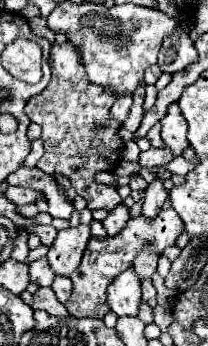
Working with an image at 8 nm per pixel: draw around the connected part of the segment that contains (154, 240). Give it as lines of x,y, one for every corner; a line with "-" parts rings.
166,201
162,211
154,219
148,219
148,217
142,217
142,215
130,217
126,227
120,233
116,233
114,237
110,237
110,235
104,237
104,239
90,237
88,247
86,247
84,257
82,257
82,263
76,269
76,273
72,273
72,277
70,277
72,283
74,283
72,297
68,299
68,305
66,305
70,315
72,317
102,319
110,311
108,303
106,303
106,287
114,281
114,277
120,275
122,271
130,269
134,259
136,259
136,255
144,247
152,247
152,251
156,255
162,255
166,247
176,243
176,239
178,239
178,235
182,231
184,231
184,223
180,221
180,217
176,217
176,211

